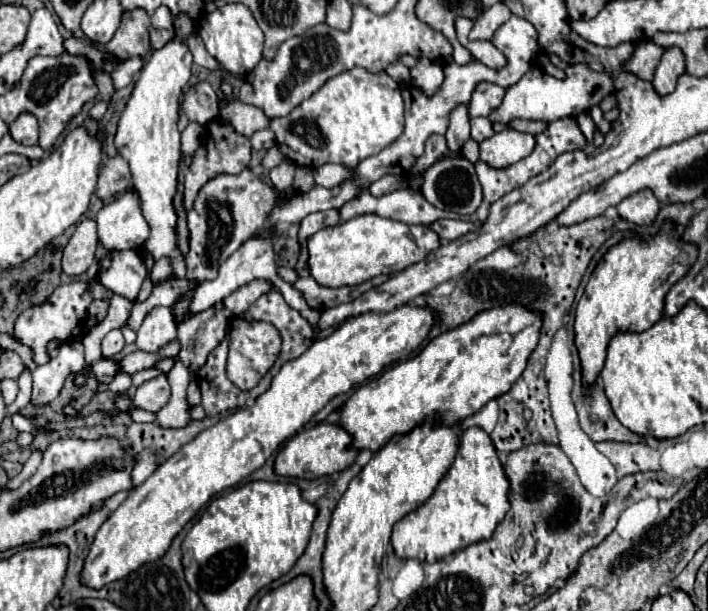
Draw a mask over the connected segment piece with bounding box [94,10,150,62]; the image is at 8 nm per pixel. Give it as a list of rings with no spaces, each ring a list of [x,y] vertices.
[[[132,10],[122,16],[120,28],[116,30],[112,42],[106,46],[94,44],[98,50],[112,52],[120,62],[134,58],[134,56],[146,56],[150,52],[150,18],[144,10]]]

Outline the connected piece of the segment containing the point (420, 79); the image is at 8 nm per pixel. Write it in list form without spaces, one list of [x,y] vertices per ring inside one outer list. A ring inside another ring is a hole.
[[[420,58],[416,66],[410,70],[412,84],[422,90],[426,96],[434,96],[444,82],[444,70],[438,62],[432,62],[428,58]]]

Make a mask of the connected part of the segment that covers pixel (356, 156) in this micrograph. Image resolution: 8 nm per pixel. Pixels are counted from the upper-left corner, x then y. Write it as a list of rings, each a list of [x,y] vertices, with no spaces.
[[[352,68],[330,78],[288,116],[272,118],[270,128],[276,134],[280,152],[298,166],[318,168],[326,162],[338,162],[354,168],[364,158],[382,152],[402,134],[404,100],[398,82],[386,72],[370,74],[364,68]]]

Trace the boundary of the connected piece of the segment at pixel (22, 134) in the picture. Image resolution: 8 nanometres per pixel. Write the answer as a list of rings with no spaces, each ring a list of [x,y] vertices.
[[[20,114],[16,122],[10,124],[10,136],[26,146],[38,144],[38,122],[32,114]]]

